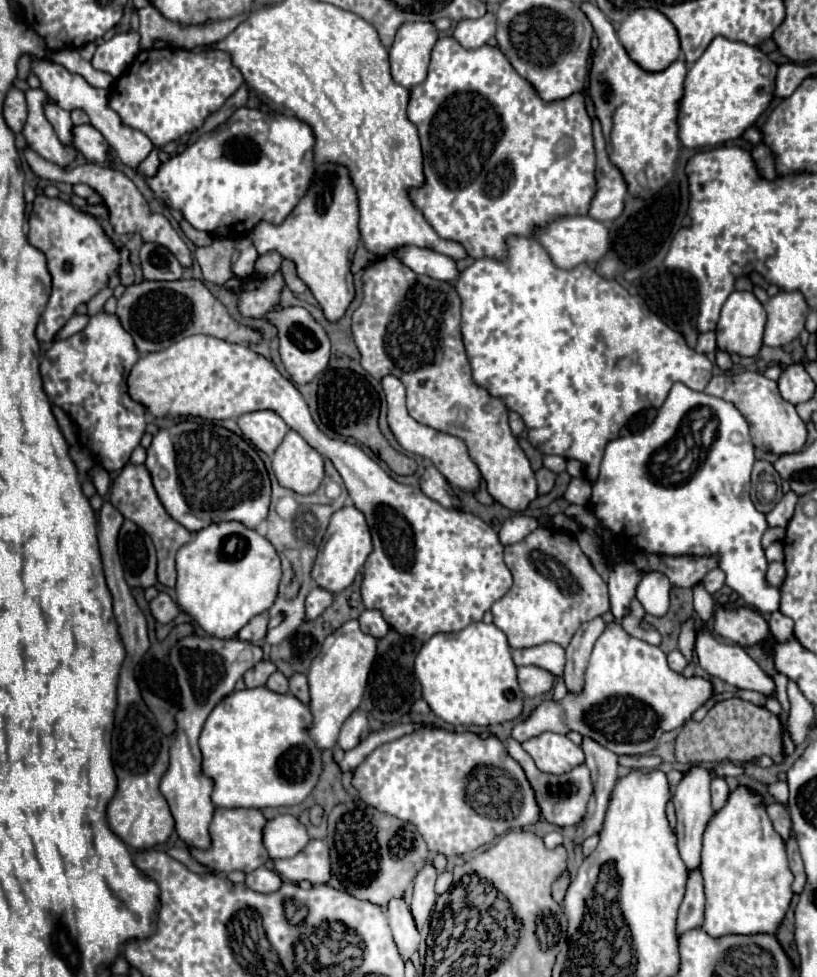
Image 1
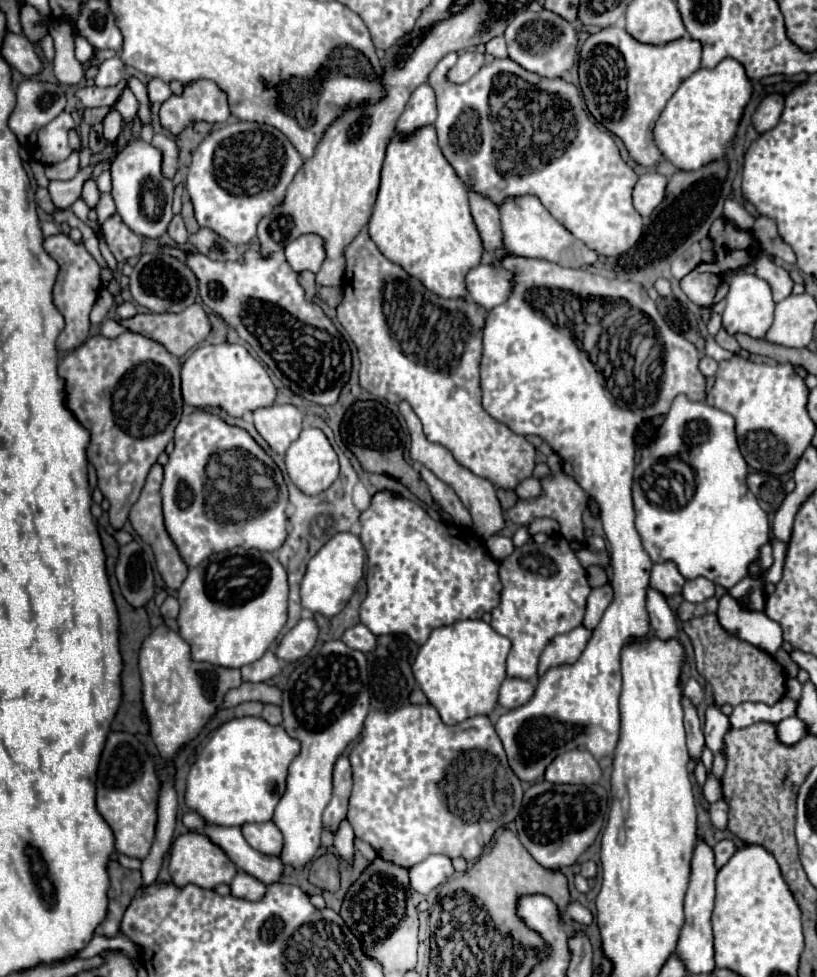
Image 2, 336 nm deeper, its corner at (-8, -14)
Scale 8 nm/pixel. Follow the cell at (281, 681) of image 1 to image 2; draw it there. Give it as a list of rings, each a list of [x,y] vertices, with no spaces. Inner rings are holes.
[[[267,704],[265,708],[263,708],[263,714],[261,714],[261,718],[265,720],[265,722],[269,722],[269,724],[281,724],[281,708],[279,706],[273,706],[273,704]]]

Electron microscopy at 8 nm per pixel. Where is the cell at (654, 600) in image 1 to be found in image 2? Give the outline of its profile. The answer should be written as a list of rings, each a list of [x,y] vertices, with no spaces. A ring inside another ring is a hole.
[[[667,560],[667,562],[657,562],[651,568],[651,584],[665,596],[673,596],[681,592],[681,584],[685,584],[685,578],[677,570],[677,566]]]

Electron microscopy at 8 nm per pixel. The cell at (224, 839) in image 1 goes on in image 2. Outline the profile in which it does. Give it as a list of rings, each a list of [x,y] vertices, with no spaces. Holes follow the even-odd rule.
[[[187,832],[181,834],[171,848],[171,856],[169,856],[169,874],[171,874],[171,882],[177,888],[183,888],[187,884],[195,884],[199,888],[215,888],[217,884],[229,884],[229,880],[233,880],[237,868],[229,862],[229,858],[225,856],[225,852],[221,852],[221,848],[217,848],[207,836],[203,834],[195,834],[195,832]]]

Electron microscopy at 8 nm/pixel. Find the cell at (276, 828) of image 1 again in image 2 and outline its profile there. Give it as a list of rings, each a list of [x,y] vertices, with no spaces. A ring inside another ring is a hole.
[[[273,822],[243,824],[241,832],[245,840],[261,854],[281,854],[281,832]]]

